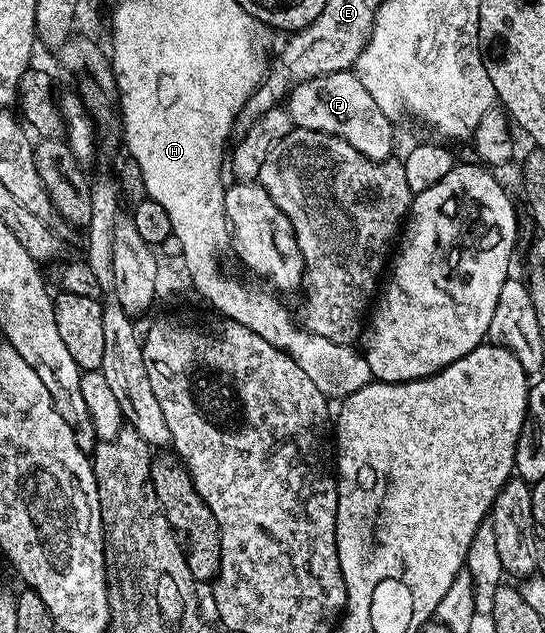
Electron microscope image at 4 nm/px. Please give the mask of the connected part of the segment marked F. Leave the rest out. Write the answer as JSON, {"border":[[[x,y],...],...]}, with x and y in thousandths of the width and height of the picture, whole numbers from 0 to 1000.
{"border":[[[648,111],[606,114],[580,120],[578,125],[541,130],[530,139],[521,167],[532,179],[532,191],[539,201],[620,213],[677,251],[714,251],[725,243],[725,196],[697,172],[697,166],[690,166],[690,160]]]}

